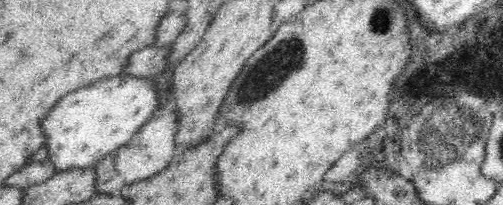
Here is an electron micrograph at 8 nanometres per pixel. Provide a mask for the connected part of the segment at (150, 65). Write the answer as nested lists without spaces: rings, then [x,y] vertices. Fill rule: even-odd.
[[[167,47],[142,48],[138,52],[132,52],[126,58],[126,66],[122,70],[122,76],[128,76],[128,78],[153,78],[156,74],[162,74],[169,66],[163,60],[166,53]]]

